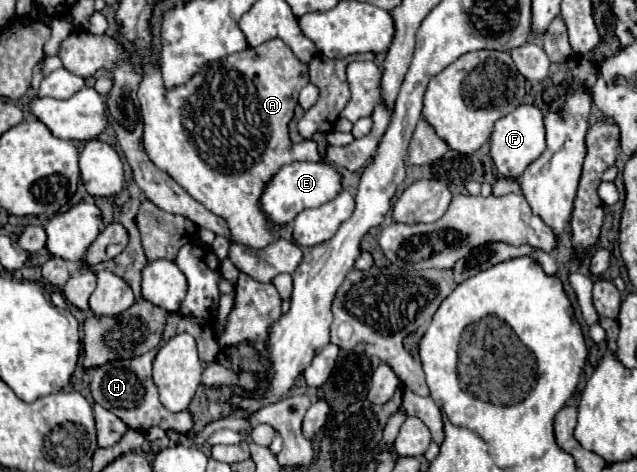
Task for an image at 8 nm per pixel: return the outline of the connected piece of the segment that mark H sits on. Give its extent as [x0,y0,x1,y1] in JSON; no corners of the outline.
[90,350,192,432]

